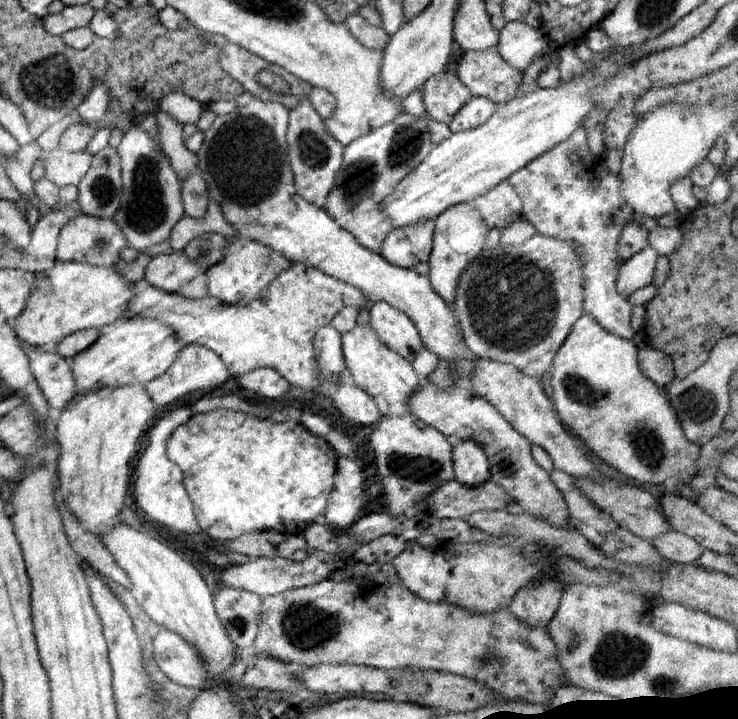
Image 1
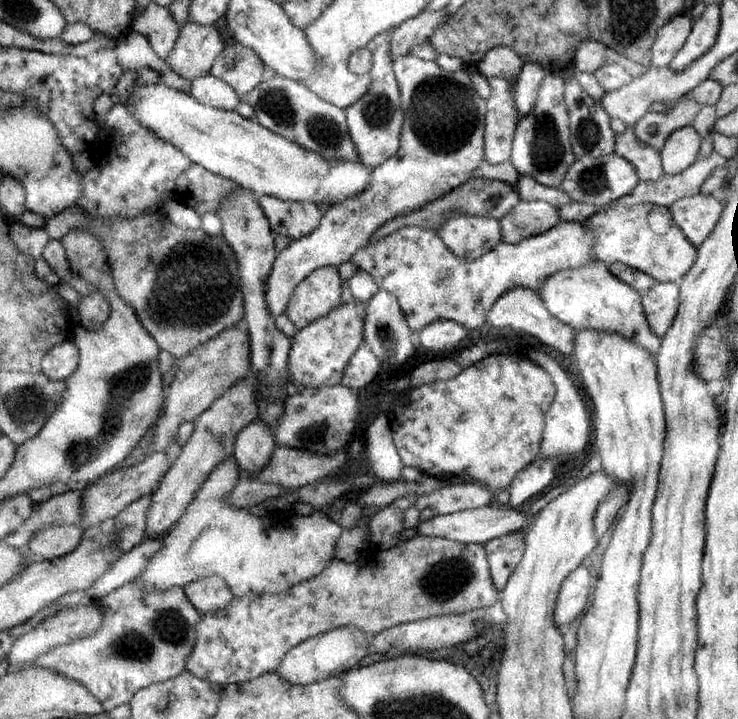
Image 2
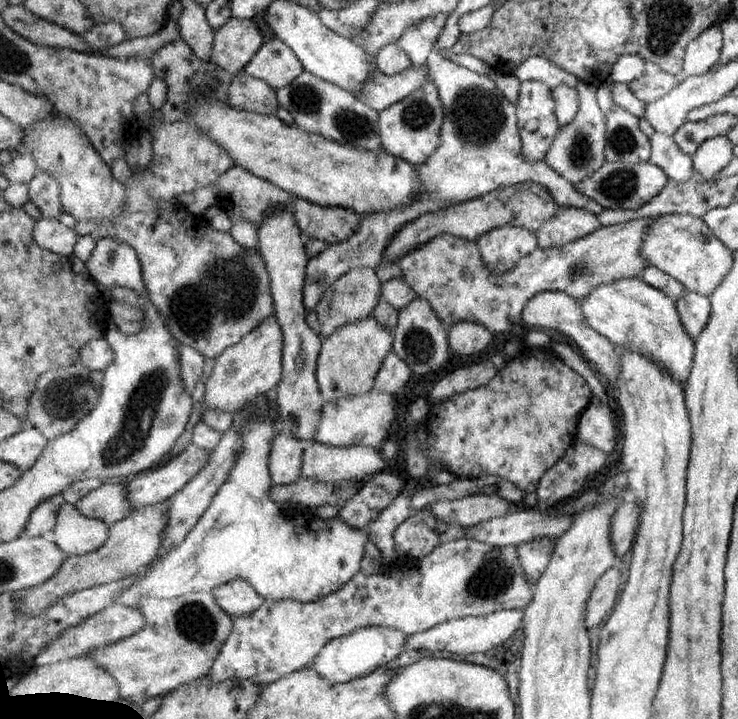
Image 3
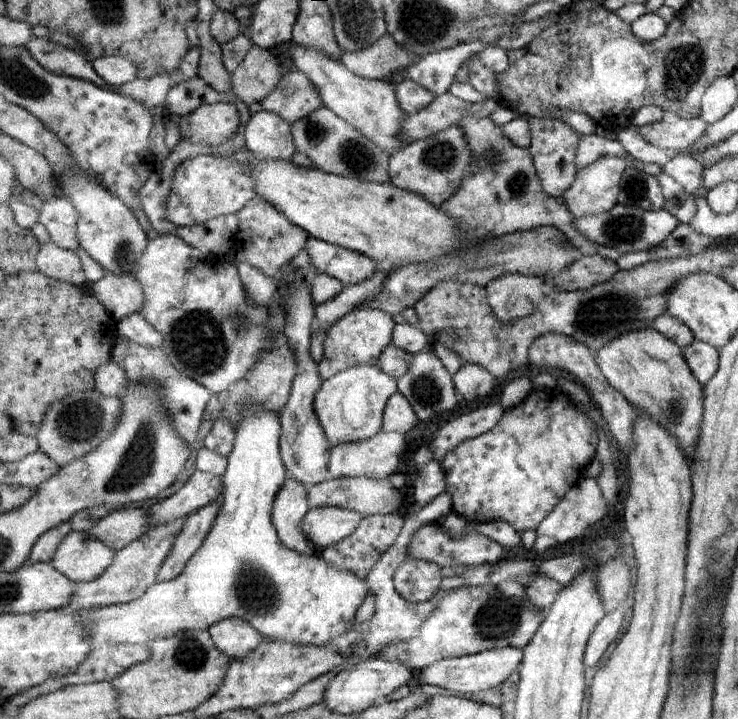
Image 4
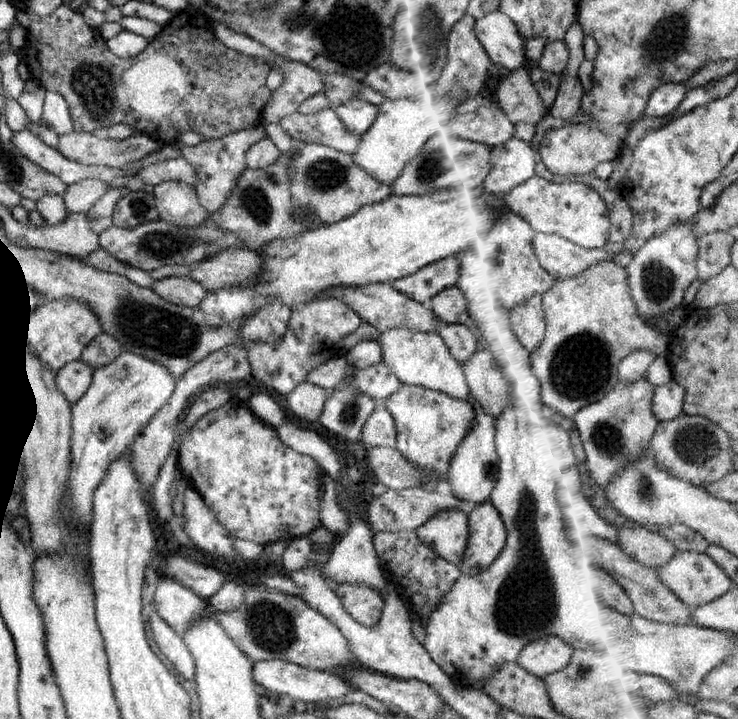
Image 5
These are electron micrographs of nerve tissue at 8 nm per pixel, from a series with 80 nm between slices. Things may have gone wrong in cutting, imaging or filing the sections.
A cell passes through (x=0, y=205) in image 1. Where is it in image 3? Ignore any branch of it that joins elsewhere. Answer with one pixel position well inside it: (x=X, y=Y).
(x=715, y=153)

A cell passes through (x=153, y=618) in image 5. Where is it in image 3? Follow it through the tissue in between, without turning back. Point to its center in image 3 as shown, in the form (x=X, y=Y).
(x=602, y=604)

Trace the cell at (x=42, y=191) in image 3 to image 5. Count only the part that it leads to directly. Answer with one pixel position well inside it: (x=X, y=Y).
(x=713, y=253)

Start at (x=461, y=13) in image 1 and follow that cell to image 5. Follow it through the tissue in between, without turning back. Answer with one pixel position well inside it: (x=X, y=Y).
(x=500, y=39)

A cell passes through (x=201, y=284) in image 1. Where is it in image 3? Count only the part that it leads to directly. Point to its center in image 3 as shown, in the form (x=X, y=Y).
(x=574, y=223)

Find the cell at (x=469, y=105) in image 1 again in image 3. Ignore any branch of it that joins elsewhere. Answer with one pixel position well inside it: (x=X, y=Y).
(x=250, y=94)

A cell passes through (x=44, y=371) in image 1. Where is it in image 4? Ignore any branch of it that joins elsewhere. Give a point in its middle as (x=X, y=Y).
(x=704, y=360)

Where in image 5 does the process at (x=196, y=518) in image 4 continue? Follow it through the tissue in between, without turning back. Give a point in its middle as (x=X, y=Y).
(x=608, y=590)

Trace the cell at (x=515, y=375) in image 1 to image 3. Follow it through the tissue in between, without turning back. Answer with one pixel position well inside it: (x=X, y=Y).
(x=253, y=369)

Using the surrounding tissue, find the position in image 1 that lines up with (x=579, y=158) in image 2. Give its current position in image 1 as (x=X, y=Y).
(x=115, y=227)

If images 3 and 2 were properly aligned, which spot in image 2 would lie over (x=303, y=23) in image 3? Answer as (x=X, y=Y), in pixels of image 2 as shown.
(x=268, y=28)

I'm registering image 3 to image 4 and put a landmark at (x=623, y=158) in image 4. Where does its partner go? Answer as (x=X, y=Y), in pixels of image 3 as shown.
(x=610, y=118)

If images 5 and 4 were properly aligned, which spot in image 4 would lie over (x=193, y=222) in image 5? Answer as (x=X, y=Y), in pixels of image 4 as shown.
(x=585, y=211)

